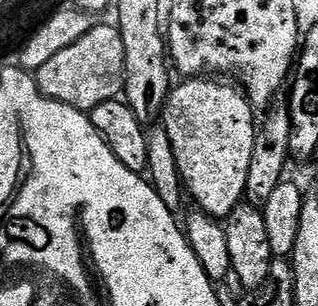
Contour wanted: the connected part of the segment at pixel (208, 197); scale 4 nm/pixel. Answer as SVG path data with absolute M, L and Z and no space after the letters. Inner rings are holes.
M211 75L183 79L180 85L170 90L163 103L161 128L167 133L176 156L176 167L182 187L196 201L198 208L210 217L225 219L244 200L246 175L252 162L254 141L257 132L256 110L252 109L247 94L238 84Z

